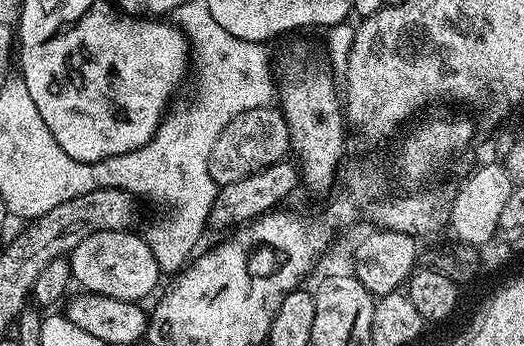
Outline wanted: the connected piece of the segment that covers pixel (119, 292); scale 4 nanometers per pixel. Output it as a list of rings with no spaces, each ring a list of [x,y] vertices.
[[[124,229],[100,231],[88,235],[88,239],[79,243],[77,251],[69,254],[68,260],[73,280],[77,284],[79,281],[82,284],[79,286],[84,287],[85,292],[112,295],[112,299],[141,302],[142,297],[146,297],[150,293],[152,258],[149,252],[150,248],[145,236],[138,234],[137,237],[134,231]]]

